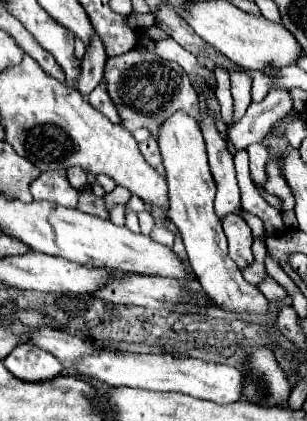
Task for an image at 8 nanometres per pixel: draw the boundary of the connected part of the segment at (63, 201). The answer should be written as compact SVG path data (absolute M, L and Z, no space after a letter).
M64 169L41 173L39 179L31 183L31 193L35 199L53 201L63 207L77 207L77 197L79 197L79 193L69 185Z

